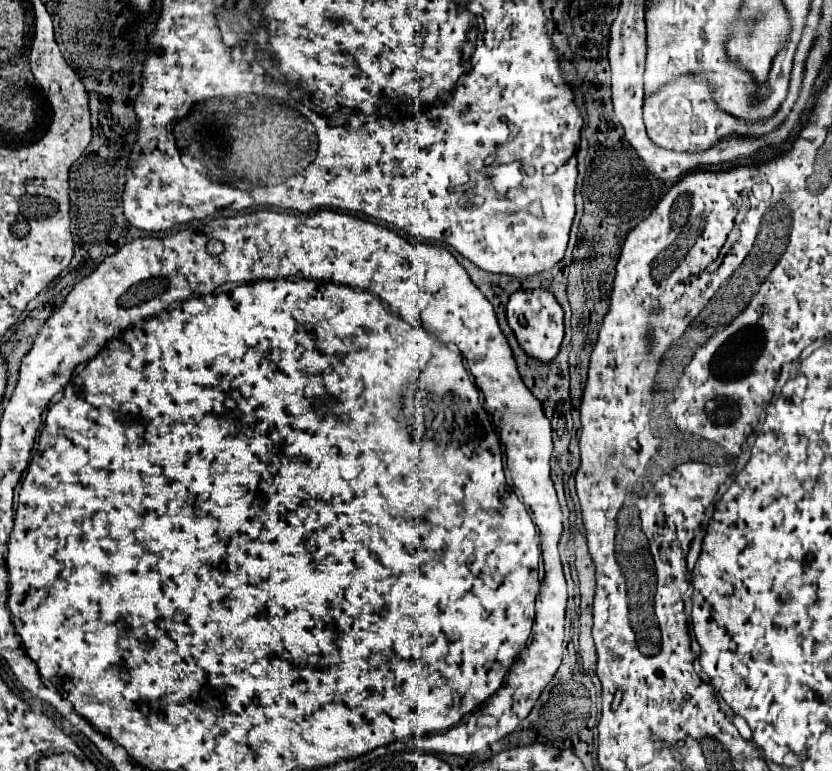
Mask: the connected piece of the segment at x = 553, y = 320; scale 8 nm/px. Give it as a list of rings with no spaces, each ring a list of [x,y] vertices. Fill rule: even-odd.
[[[546,289],[516,291],[510,295],[506,311],[508,311],[508,325],[512,327],[520,347],[526,351],[528,357],[544,363],[556,359],[564,339],[564,311],[550,291]]]

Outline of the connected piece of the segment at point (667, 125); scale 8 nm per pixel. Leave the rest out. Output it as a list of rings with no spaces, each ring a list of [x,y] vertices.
[[[676,77],[670,85],[662,87],[656,95],[652,95],[644,103],[644,123],[648,137],[662,149],[682,151],[682,153],[700,153],[720,143],[722,137],[728,135],[744,135],[748,133],[748,123],[736,119],[728,113],[716,109],[710,101],[708,87],[698,77]]]

